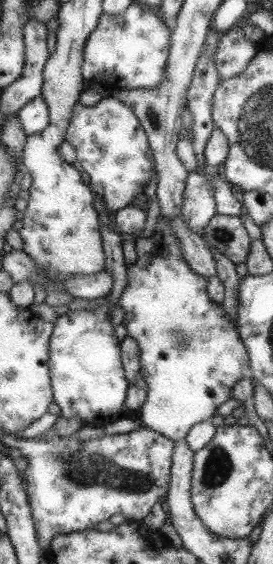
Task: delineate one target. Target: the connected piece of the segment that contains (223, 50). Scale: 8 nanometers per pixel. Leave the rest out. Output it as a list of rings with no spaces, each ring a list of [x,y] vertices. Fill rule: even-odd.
[[[232,28],[218,41],[214,62],[221,78],[231,78],[244,71],[256,54],[257,43],[244,38],[242,28]]]

